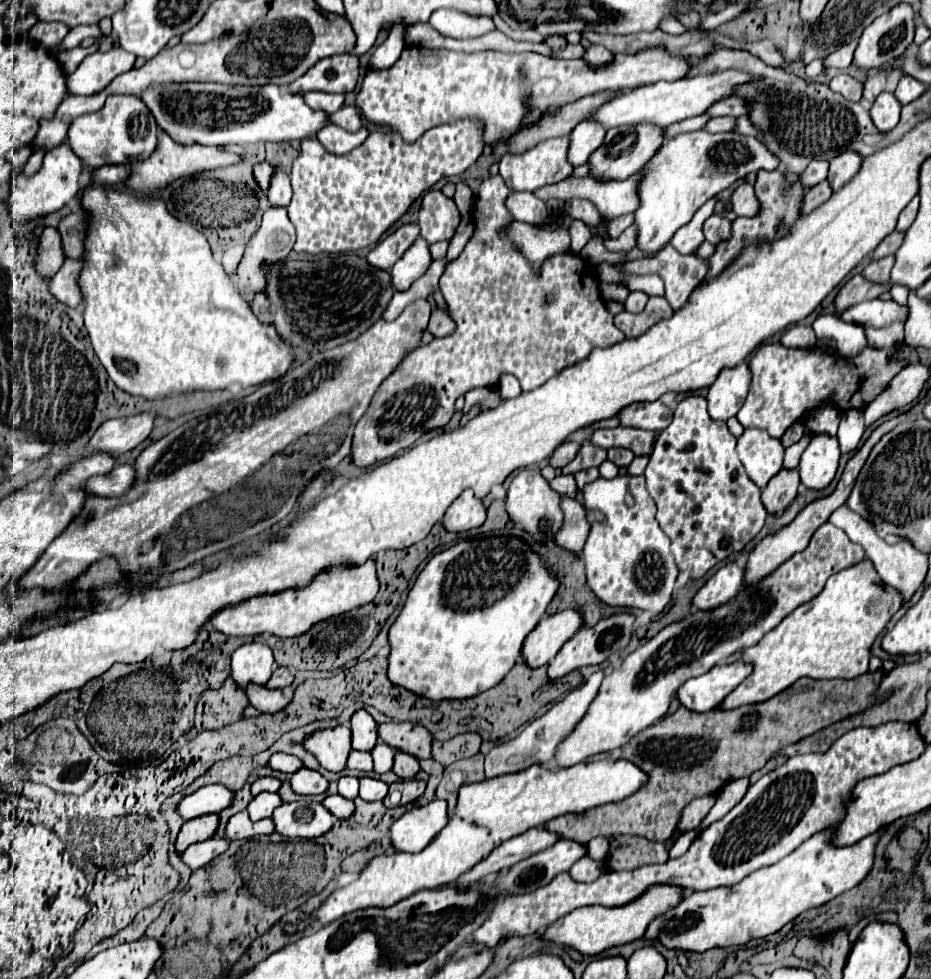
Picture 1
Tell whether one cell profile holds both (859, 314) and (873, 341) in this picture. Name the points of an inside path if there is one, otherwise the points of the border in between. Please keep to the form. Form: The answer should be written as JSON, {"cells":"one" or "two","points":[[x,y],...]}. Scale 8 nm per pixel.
{"cells":"two","points":[[864,328],[886,328],[898,322],[902,322],[904,324]]}

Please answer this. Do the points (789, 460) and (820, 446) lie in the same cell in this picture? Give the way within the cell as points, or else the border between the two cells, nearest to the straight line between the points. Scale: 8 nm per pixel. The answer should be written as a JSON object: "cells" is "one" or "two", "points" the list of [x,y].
{"cells":"two","points":[[797,468],[799,466],[800,458],[802,457],[803,451],[805,451],[807,445],[809,445],[809,443],[811,442],[811,437]]}

